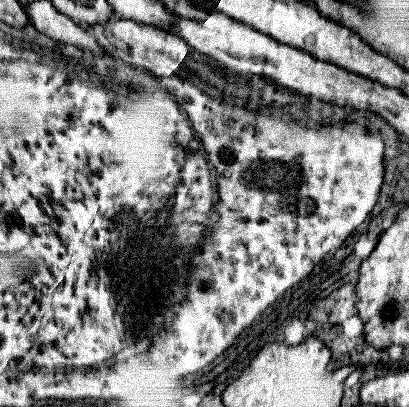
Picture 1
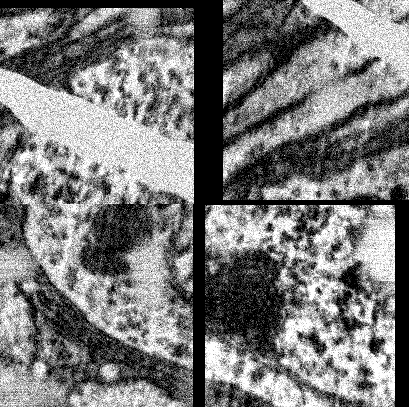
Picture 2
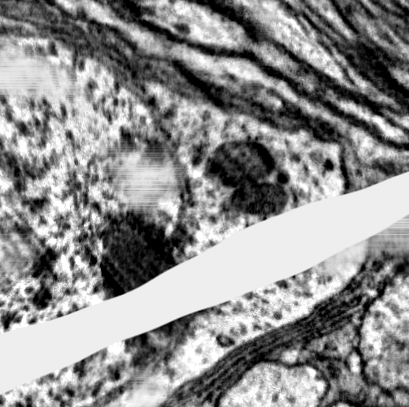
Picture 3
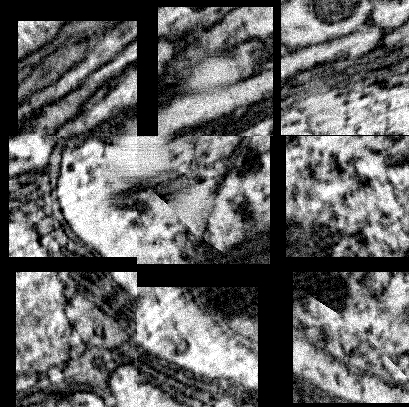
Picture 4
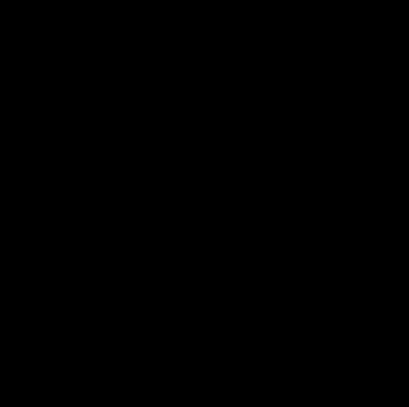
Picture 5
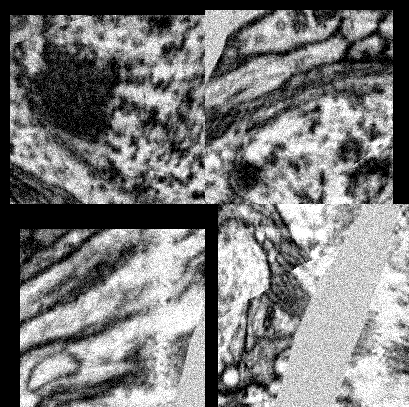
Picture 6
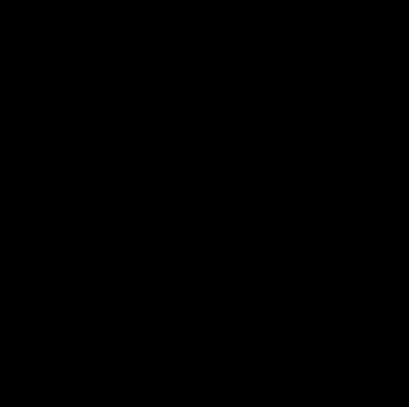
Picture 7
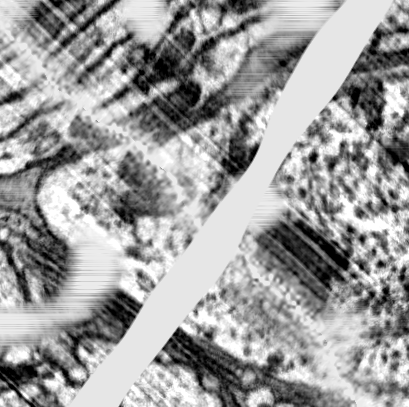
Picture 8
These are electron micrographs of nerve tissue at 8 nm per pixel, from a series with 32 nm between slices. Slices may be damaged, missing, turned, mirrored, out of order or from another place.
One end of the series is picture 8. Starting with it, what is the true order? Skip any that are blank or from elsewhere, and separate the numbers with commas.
8, 6, 4, 3, 2, 1

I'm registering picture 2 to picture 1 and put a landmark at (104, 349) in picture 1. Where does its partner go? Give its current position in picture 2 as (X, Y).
(297, 369)

